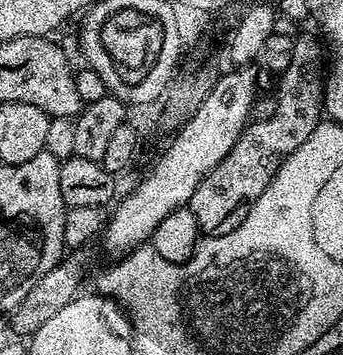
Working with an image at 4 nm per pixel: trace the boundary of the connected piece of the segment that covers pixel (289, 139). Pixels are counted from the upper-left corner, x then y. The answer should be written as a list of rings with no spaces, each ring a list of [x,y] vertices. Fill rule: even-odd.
[[[301,33],[292,40],[290,47],[293,48],[289,51],[289,64],[286,65],[285,72],[282,73],[281,80],[277,83],[277,104],[274,105],[273,112],[266,119],[261,119],[258,123],[250,122],[246,126],[239,141],[235,141],[231,153],[227,153],[227,157],[223,157],[223,161],[219,161],[219,165],[211,169],[209,176],[199,185],[199,189],[195,189],[191,197],[188,208],[194,214],[202,236],[222,235],[231,233],[231,229],[239,229],[247,213],[251,213],[251,205],[255,205],[255,201],[259,201],[259,196],[263,194],[263,189],[271,185],[283,161],[291,157],[291,153],[295,153],[295,149],[299,149],[299,145],[303,145],[303,141],[307,141],[307,137],[311,137],[318,123],[322,122],[325,87],[322,40],[313,33],[312,35]]]

